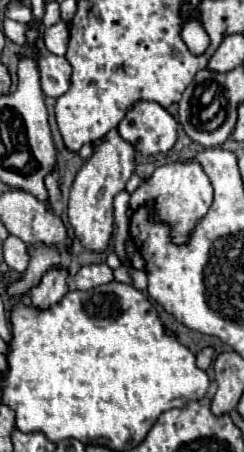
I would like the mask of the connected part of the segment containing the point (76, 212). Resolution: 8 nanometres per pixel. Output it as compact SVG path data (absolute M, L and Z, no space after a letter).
M110 130L106 136L94 142L94 154L80 168L70 190L68 200L68 220L74 228L76 238L84 248L102 252L108 248L112 230L114 230L114 196L124 190L128 178L136 170L136 148L126 142L118 130Z

